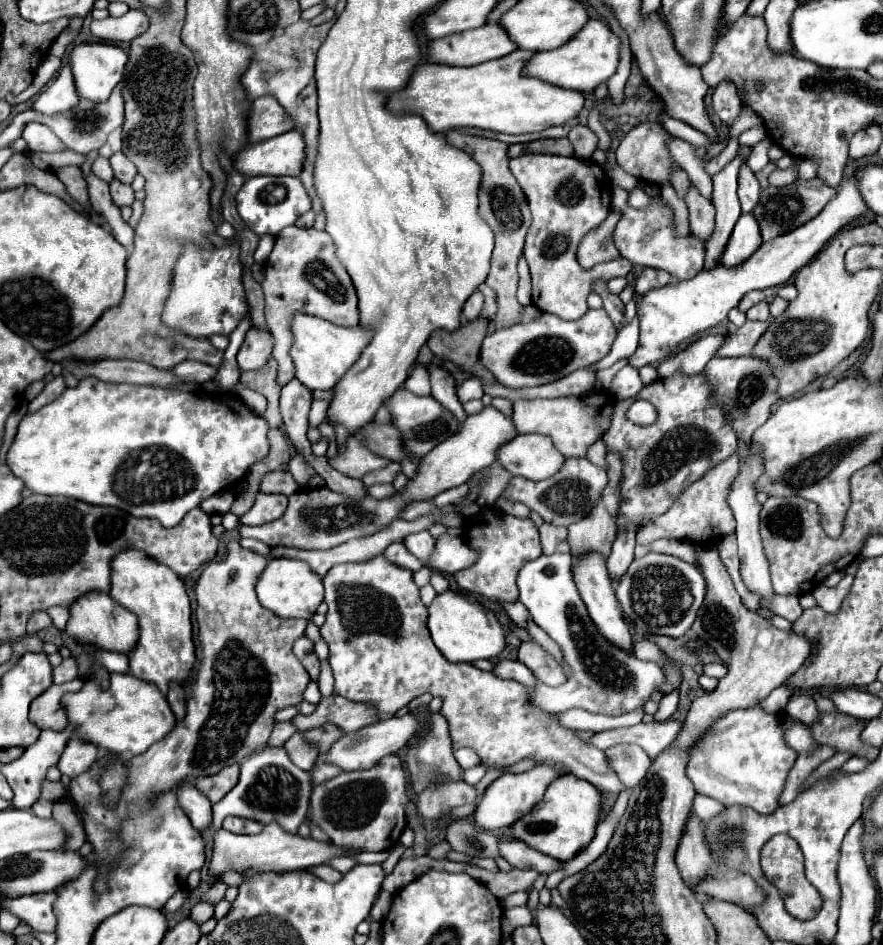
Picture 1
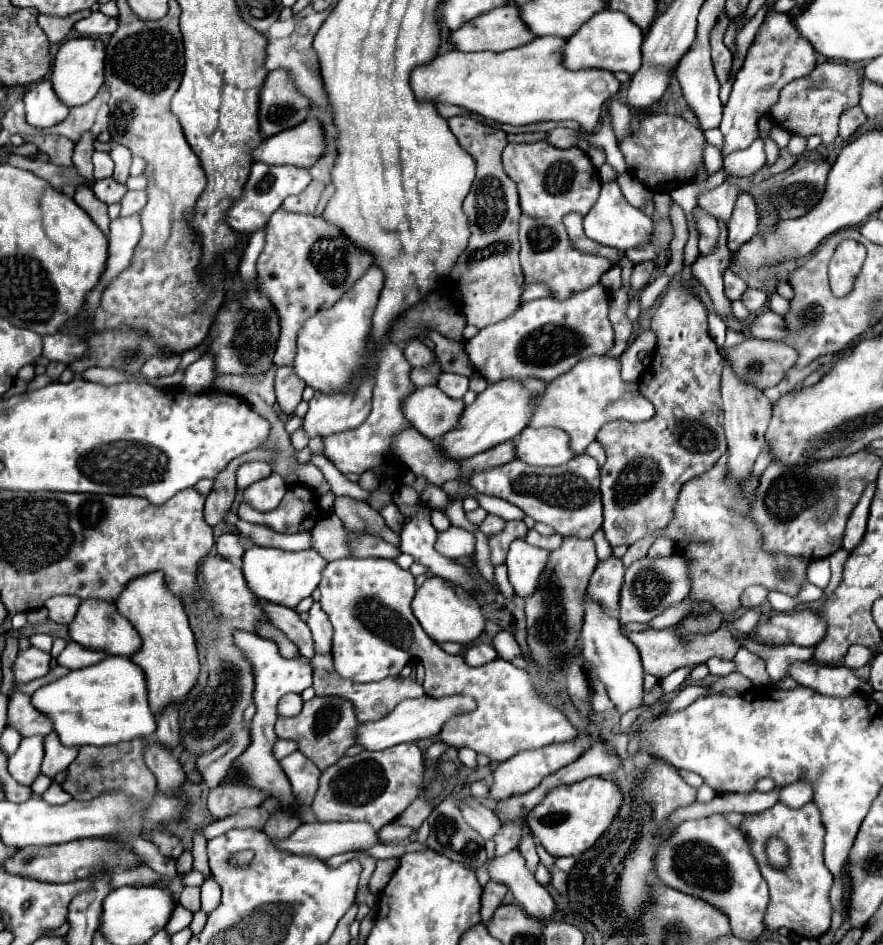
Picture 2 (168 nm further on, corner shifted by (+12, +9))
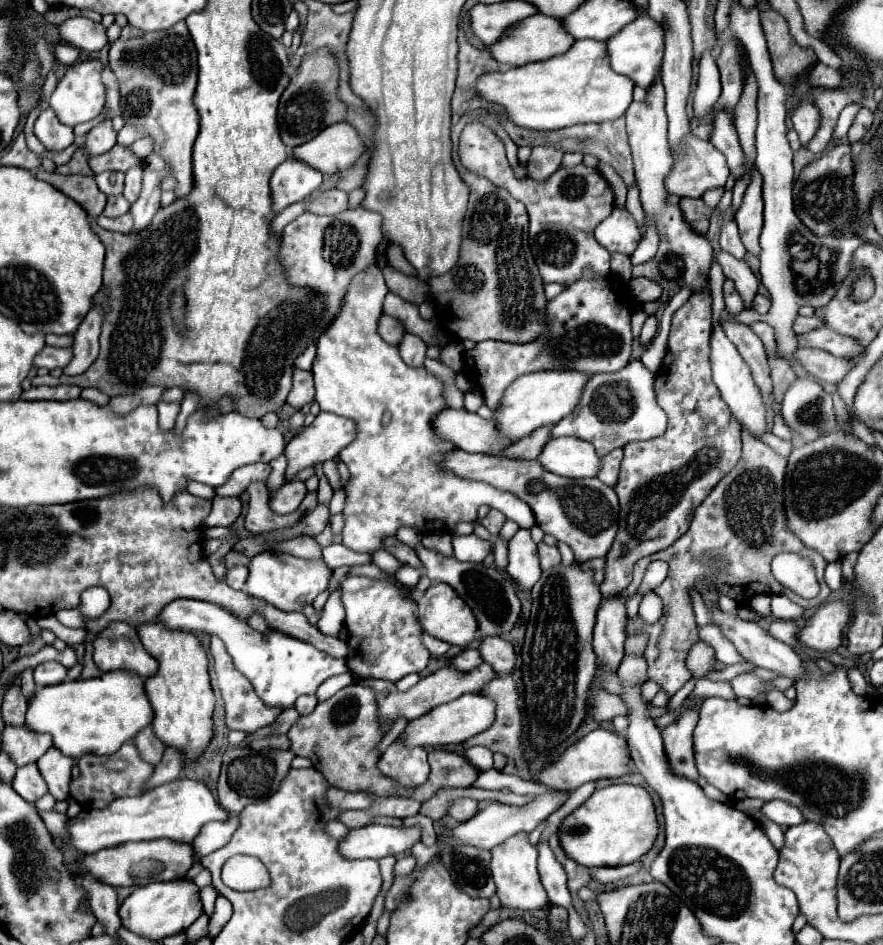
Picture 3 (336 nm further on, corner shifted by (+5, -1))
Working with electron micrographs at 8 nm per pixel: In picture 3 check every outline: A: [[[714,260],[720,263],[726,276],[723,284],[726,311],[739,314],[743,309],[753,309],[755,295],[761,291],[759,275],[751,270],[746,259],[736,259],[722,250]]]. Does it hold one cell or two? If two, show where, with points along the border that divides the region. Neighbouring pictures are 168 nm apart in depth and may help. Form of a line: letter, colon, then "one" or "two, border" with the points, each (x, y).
A: two, border (726, 278), (734, 284), (741, 298), (743, 308)

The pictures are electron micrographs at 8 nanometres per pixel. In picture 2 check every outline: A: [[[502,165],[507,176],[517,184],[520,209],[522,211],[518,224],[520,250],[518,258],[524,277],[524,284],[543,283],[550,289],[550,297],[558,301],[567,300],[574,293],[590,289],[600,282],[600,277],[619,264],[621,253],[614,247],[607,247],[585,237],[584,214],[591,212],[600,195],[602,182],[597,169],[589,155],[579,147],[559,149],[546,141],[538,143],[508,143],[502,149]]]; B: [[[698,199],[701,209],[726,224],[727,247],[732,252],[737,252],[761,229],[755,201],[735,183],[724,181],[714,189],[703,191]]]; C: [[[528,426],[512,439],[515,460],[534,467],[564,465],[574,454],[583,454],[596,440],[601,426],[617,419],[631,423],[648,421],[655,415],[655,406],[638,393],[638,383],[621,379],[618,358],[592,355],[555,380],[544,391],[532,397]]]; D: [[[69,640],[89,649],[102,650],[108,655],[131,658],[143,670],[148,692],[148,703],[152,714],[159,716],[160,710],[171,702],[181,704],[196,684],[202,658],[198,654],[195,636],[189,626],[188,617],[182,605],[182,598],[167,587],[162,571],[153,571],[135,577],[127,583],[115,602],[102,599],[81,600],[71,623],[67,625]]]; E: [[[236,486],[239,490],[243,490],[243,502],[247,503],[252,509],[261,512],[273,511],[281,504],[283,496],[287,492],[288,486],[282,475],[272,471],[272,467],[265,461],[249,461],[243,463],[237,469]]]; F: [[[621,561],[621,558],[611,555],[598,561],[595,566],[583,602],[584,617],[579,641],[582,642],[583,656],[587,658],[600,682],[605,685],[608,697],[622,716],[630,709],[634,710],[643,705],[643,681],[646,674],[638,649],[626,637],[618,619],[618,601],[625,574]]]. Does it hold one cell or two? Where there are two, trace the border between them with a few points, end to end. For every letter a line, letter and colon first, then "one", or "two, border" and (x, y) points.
A: two, border (582, 215), (573, 211), (562, 220), (568, 241), (582, 252), (605, 256), (614, 263)
B: two, border (741, 191), (734, 202), (730, 217), (726, 223)
C: two, border (528, 426), (554, 426), (560, 428), (567, 436), (567, 446), (574, 453)
D: two, border (114, 602), (116, 610), (130, 623), (141, 642), (131, 657)
E: two, border (274, 472), (249, 484), (243, 490)
F: two, border (587, 591), (602, 604), (617, 616)

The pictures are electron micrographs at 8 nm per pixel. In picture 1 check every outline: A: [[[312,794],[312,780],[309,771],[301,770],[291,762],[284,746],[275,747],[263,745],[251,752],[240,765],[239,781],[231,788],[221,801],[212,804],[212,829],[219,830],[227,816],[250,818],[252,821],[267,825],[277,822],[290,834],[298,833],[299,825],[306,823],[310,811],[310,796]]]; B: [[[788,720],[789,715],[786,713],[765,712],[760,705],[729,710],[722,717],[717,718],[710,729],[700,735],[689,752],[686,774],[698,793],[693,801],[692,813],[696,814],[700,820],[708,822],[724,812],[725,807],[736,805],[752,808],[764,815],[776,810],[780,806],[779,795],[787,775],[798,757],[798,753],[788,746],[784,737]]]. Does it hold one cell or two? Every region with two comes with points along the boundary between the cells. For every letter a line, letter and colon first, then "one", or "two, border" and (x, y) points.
A: one
B: two, border (698, 796), (701, 793), (709, 795), (726, 806)

